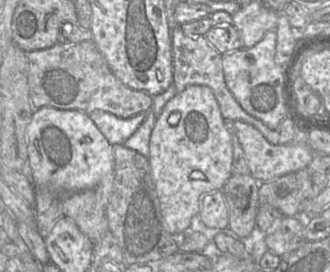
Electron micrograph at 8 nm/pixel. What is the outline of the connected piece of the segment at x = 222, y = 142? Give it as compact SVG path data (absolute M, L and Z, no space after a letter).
M189 85L164 104L151 131L147 157L167 230L180 235L190 228L193 219L198 216L201 198L207 193L221 191L233 176L233 133L209 87Z

